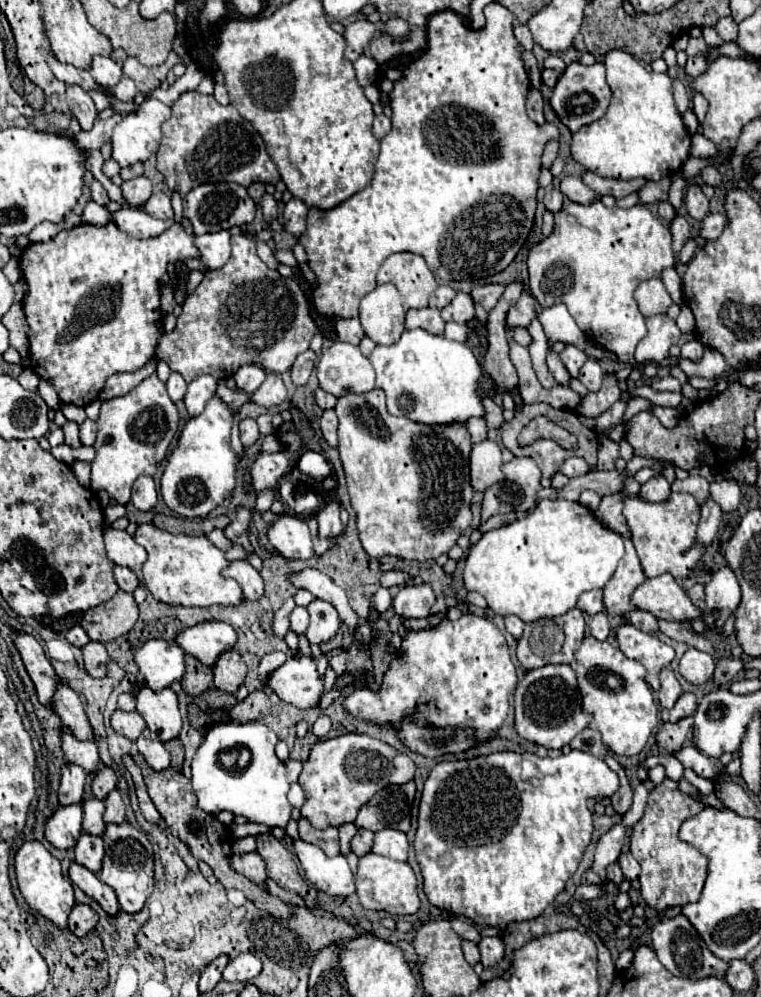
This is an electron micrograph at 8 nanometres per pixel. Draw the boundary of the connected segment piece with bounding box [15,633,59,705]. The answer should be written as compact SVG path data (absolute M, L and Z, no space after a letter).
M17 633L15 637L15 647L25 663L25 669L35 685L37 697L43 705L51 705L51 697L55 693L55 687L59 683L55 669L51 667L49 659L43 653L43 647L33 635L27 633Z

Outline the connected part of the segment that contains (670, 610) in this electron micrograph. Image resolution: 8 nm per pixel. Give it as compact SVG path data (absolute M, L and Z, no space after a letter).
M663 573L659 577L647 579L641 583L631 597L631 605L643 611L653 613L657 619L665 621L693 621L703 619L711 627L715 627L713 615L703 615L681 589L681 585L669 575Z

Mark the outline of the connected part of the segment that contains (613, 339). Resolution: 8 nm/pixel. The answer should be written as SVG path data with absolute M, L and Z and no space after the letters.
M565 199L563 209L555 215L553 233L531 249L527 265L529 287L541 307L565 303L579 329L585 331L585 335L589 337L589 341L599 343L615 353L619 363L635 365L633 353L637 343L647 335L647 327L633 299L633 291L641 281L661 277L661 271L665 267L673 267L675 261L671 251L669 225L665 225L665 221L653 215L645 205L635 205L631 209L607 209L601 201L595 201L593 205L579 205Z

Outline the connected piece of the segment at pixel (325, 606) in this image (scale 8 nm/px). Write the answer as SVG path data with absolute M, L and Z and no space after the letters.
M313 599L307 605L307 613L311 617L309 629L305 633L309 643L317 643L317 645L325 643L337 633L341 619L339 619L337 611L333 609L333 605L329 605L327 601L321 601L321 599Z

